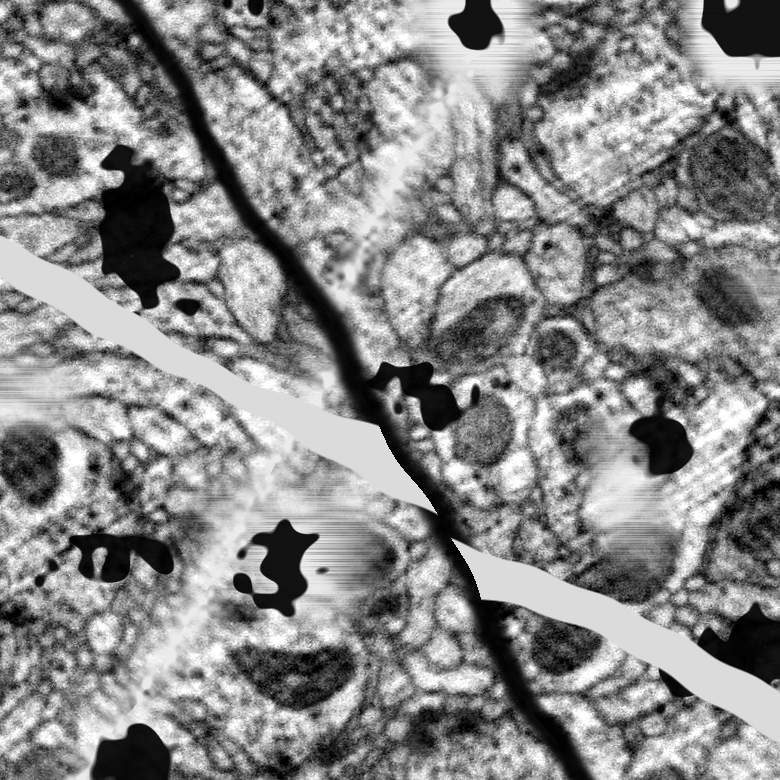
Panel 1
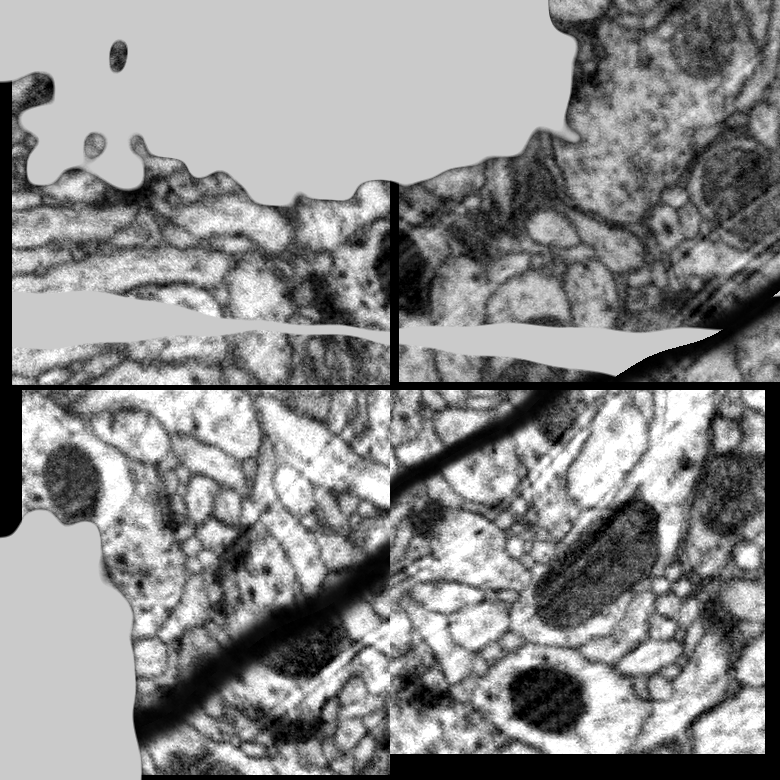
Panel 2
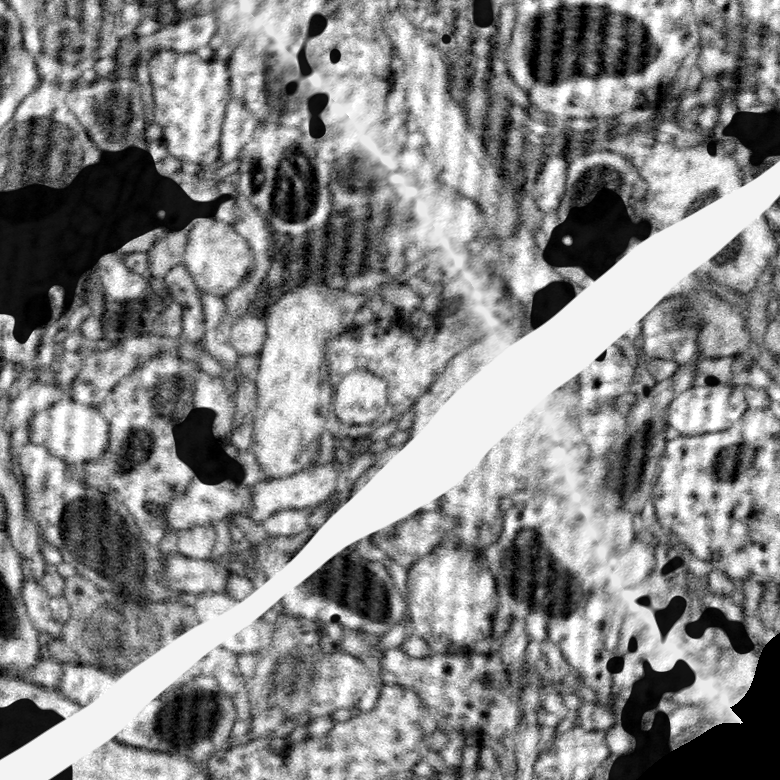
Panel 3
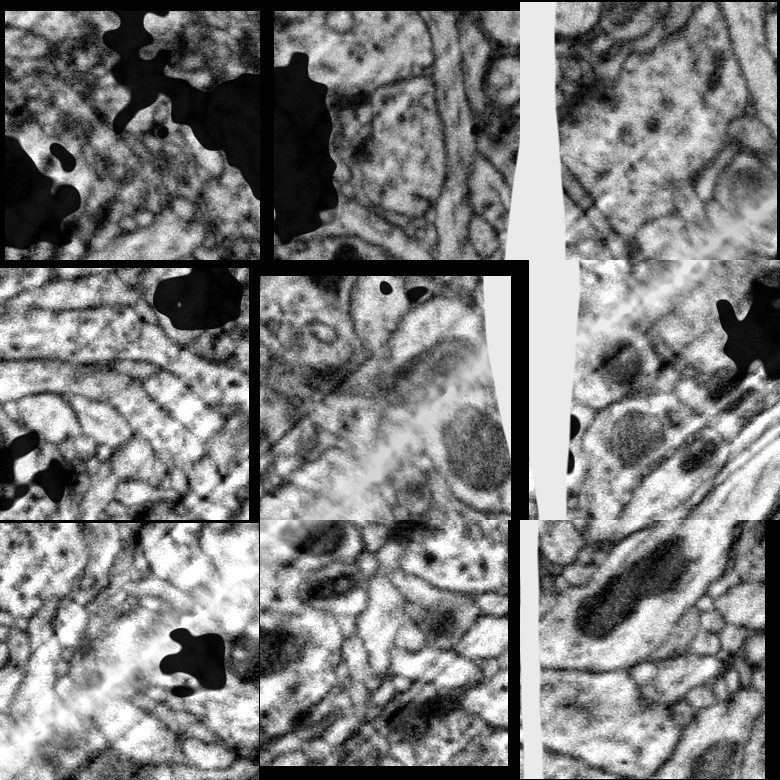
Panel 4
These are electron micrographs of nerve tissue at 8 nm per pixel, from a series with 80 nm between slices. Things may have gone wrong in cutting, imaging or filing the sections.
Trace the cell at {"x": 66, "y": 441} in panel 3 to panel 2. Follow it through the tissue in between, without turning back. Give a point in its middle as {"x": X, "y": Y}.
{"x": 619, "y": 434}

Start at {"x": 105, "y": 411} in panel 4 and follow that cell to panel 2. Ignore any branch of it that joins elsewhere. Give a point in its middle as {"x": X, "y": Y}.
{"x": 195, "y": 456}

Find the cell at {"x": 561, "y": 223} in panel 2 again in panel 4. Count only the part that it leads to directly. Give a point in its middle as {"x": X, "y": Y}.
{"x": 484, "y": 239}

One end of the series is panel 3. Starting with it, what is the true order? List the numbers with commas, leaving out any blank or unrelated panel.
3, 2, 1, 4

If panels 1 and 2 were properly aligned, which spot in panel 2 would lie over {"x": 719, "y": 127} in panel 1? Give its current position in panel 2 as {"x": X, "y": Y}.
{"x": 738, "y": 145}

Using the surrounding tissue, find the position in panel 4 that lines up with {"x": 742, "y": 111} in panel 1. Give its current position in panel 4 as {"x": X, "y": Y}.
{"x": 760, "y": 131}

